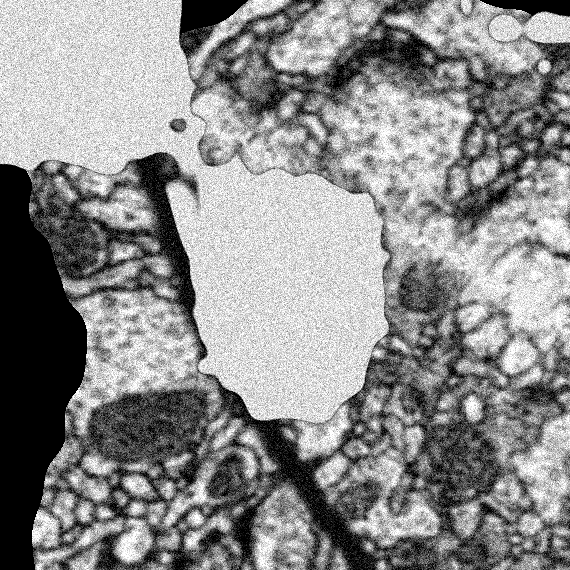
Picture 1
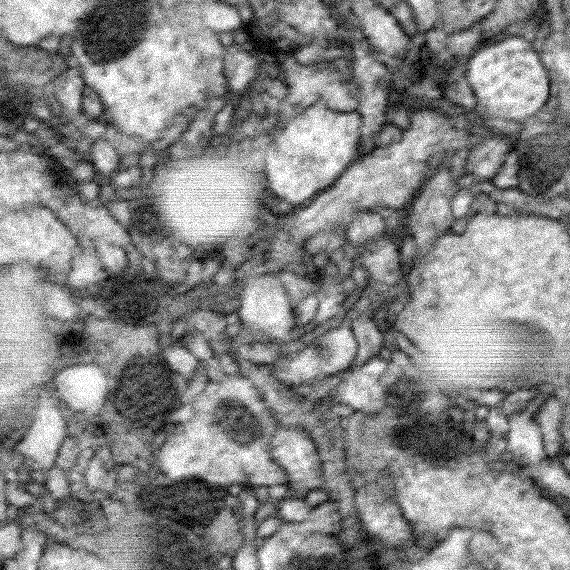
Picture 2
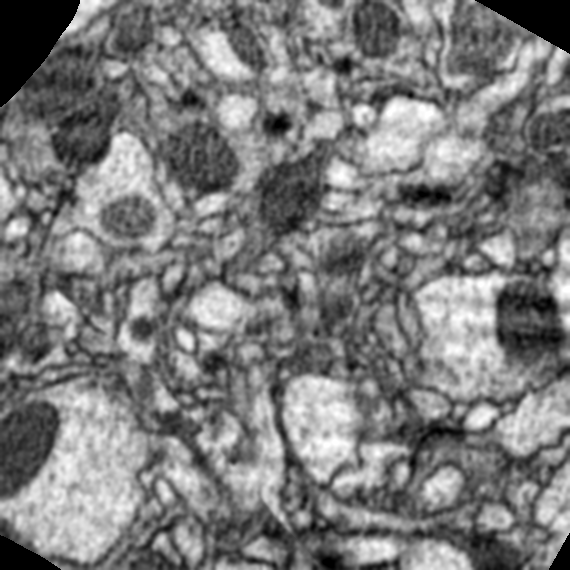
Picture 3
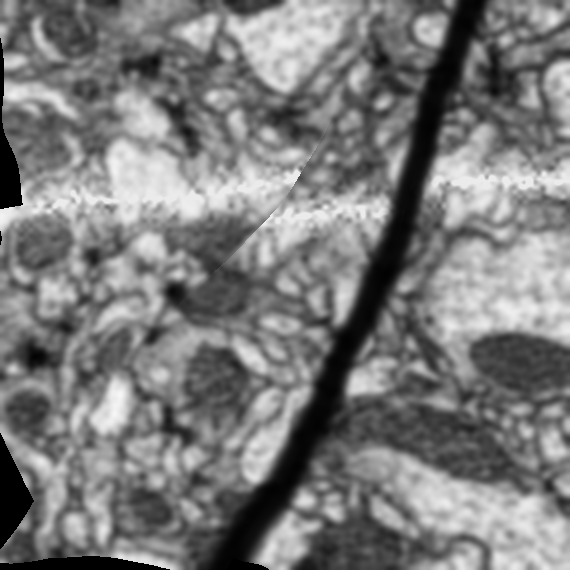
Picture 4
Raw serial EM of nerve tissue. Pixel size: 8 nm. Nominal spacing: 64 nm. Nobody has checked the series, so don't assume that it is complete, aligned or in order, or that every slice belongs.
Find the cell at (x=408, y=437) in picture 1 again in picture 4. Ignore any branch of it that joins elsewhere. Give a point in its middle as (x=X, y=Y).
(x=250, y=356)

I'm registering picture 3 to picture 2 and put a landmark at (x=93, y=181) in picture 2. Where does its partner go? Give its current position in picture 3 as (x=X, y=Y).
(x=405, y=223)

